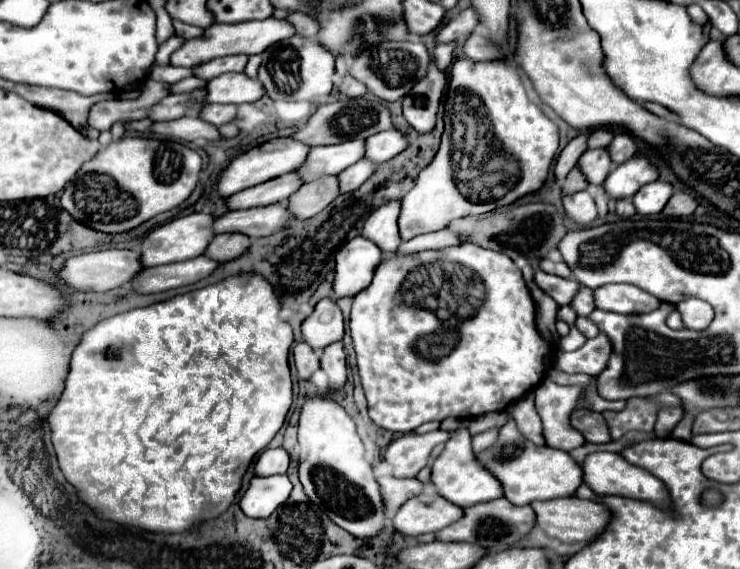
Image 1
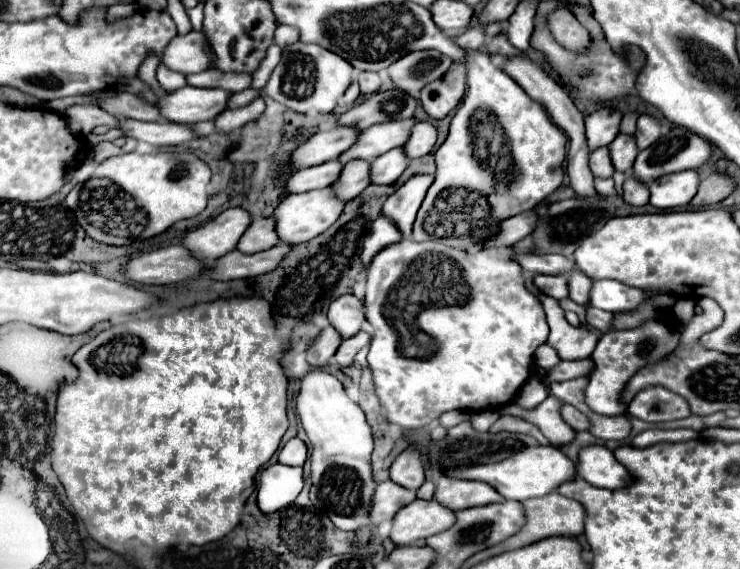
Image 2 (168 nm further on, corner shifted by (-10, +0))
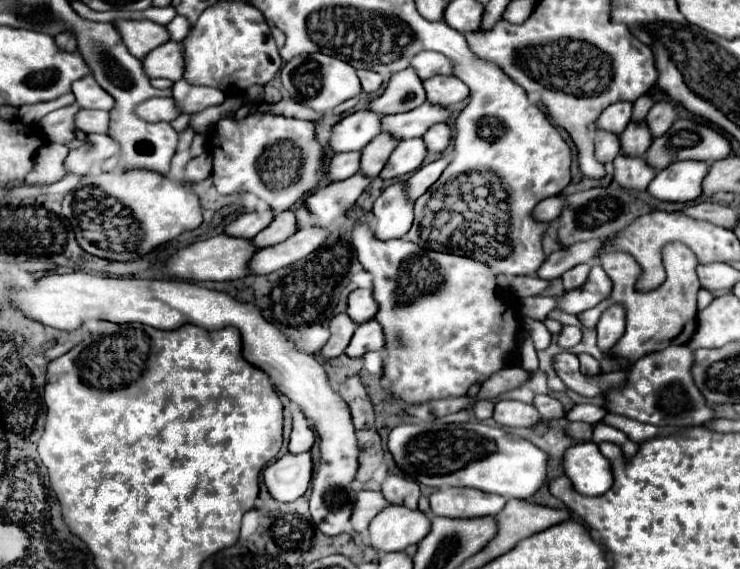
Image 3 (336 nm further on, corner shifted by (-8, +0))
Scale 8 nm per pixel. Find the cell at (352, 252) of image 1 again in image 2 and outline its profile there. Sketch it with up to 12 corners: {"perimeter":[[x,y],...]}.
{"perimeter":[[380,217],[360,253],[368,267],[376,253],[402,239],[392,221]]}

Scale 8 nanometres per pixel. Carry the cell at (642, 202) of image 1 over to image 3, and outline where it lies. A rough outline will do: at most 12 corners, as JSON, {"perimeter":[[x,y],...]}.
{"perimeter":[[670,163],[650,181],[660,201],[694,201],[710,163]]}

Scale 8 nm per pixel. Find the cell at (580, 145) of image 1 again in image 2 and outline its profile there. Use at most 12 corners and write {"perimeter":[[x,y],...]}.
{"perimeter":[[598,109],[586,117],[588,149],[604,147],[618,135],[622,115]]}

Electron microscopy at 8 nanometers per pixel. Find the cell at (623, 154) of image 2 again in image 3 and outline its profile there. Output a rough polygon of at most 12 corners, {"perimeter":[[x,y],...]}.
{"perimeter":[[646,121],[620,133],[626,155],[644,155],[654,137]]}

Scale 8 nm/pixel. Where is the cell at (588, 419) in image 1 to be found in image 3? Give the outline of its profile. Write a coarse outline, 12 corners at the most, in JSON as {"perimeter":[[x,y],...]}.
{"perimeter":[[536,395],[534,407],[544,421],[564,417],[560,401]]}

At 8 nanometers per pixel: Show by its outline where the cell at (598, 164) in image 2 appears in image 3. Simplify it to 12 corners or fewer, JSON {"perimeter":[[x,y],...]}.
{"perimeter":[[596,129],[596,159],[612,161],[620,151],[618,135]]}

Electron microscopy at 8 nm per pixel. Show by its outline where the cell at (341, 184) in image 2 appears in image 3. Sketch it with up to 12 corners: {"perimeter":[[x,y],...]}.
{"perimeter":[[380,133],[362,149],[362,169],[378,177],[398,139]]}

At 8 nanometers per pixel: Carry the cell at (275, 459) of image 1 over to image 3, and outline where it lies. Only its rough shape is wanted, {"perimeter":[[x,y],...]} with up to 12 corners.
{"perimeter":[[298,411],[290,453],[310,451],[316,441],[312,423]]}

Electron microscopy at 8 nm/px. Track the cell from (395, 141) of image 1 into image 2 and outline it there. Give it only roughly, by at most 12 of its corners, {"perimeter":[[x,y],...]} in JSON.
{"perimeter":[[414,123],[402,145],[408,159],[428,155],[436,143],[434,125]]}

